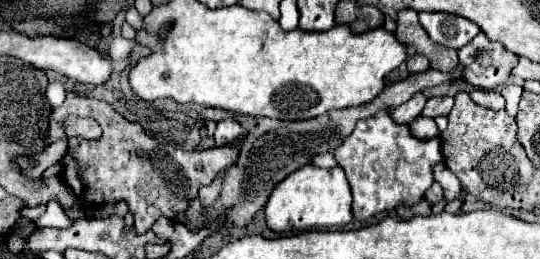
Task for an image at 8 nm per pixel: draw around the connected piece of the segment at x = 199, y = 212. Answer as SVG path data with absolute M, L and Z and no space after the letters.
M426 71L426 73L410 75L404 81L388 85L374 101L360 105L360 107L348 107L348 111L332 111L332 115L322 115L320 119L308 119L308 121L298 121L298 123L280 123L276 119L258 119L258 125L248 131L248 137L240 145L238 163L230 167L224 177L200 189L198 197L190 203L190 211L180 215L180 221L186 219L186 225L192 231L198 231L204 223L210 223L216 215L230 209L228 221L222 227L248 225L254 213L266 205L272 189L282 179L286 179L292 171L304 167L312 155L332 151L332 147L336 147L340 139L348 137L354 131L358 121L368 119L382 109L398 107L406 103L414 93L426 87L432 87L432 85L434 85L434 71Z

